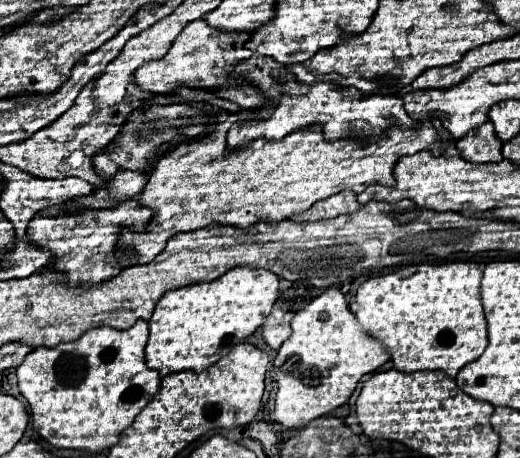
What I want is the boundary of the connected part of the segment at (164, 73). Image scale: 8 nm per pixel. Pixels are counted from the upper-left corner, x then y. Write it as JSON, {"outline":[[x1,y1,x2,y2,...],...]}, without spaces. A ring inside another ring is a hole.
{"outline":[[202,19,192,21,182,29,182,33,176,37,162,59,148,61,134,71,134,83,150,93,168,93,178,85,188,85,194,89,214,89,224,97,230,95,228,101,238,103,240,109,254,109,262,105,262,97,258,97,258,91,242,81,228,79,234,65,240,59,250,57,250,51,244,49,248,37,248,33,226,33,220,29,210,29]]}

